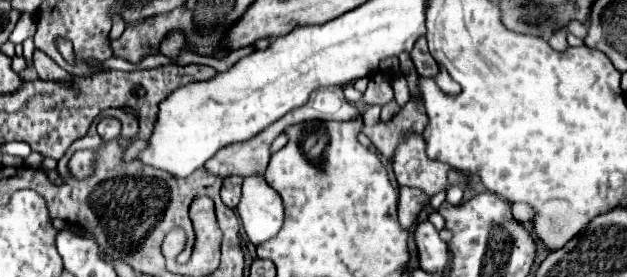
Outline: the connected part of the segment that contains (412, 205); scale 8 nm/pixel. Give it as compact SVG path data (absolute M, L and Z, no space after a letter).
M400 187L400 203L398 203L400 223L406 227L414 227L418 223L420 211L424 209L424 205L428 201L430 201L430 197L424 195L422 191L416 191L412 187Z

